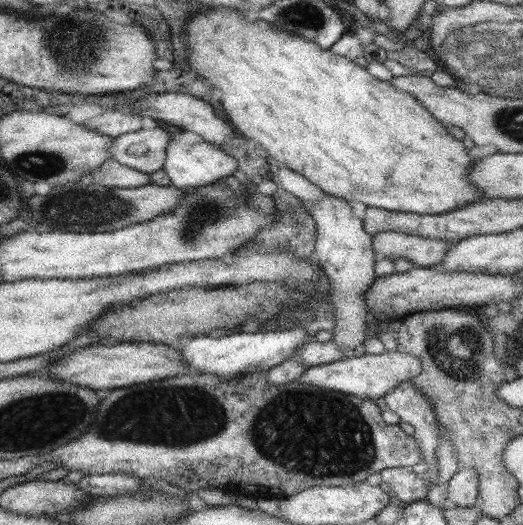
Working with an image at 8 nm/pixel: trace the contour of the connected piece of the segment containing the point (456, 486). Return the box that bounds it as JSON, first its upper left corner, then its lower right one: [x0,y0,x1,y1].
[446,468,479,507]

